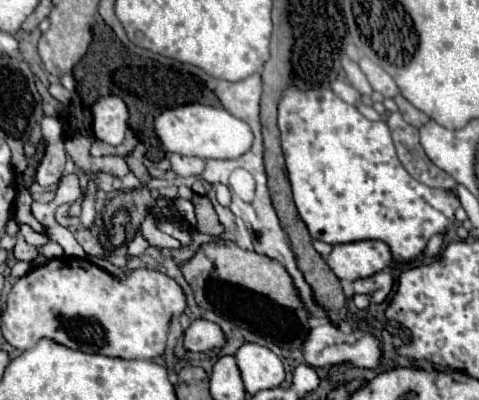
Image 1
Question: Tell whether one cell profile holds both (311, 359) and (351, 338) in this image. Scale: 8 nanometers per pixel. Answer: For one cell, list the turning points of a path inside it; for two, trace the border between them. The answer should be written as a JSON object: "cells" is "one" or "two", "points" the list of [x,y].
{"cells":"one","points":[[323,337]]}

